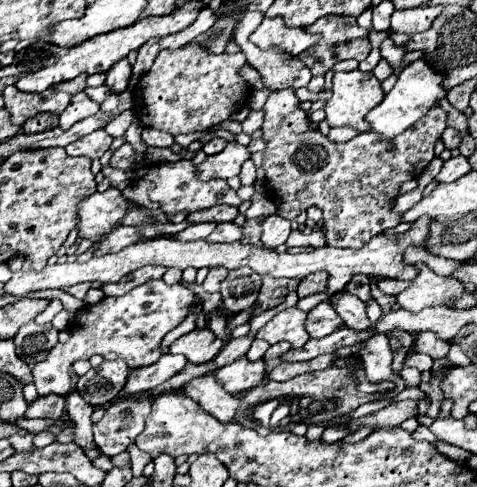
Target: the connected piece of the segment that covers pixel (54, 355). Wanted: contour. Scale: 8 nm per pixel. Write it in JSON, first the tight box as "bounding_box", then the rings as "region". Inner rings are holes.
{"bounding_box":[31,280,195,396],"region":[[[151,280],[127,292],[125,296],[103,298],[101,302],[93,306],[85,306],[77,310],[69,342],[57,344],[55,348],[51,348],[47,358],[43,362],[37,362],[31,370],[35,378],[37,394],[39,396],[49,396],[49,394],[67,396],[71,392],[73,362],[89,360],[93,354],[99,354],[105,360],[121,358],[127,362],[129,368],[155,364],[155,360],[159,360],[161,356],[159,346],[161,346],[163,336],[171,332],[179,322],[185,320],[193,298],[195,294],[183,284],[169,286],[163,280]]]}

